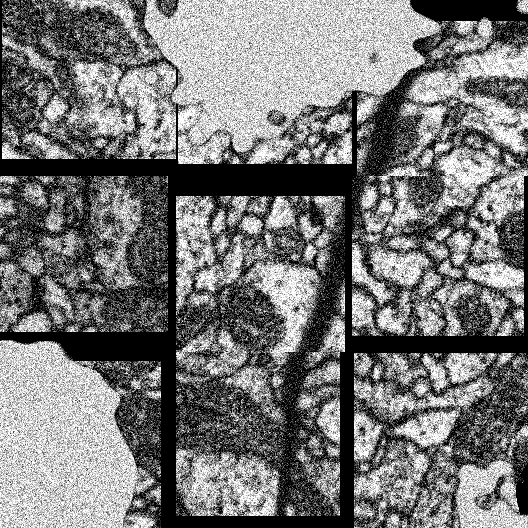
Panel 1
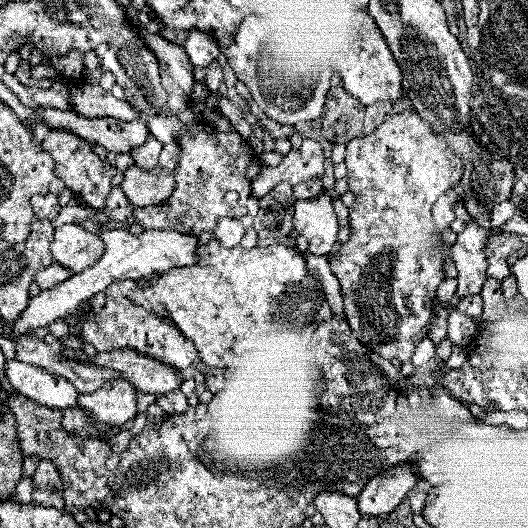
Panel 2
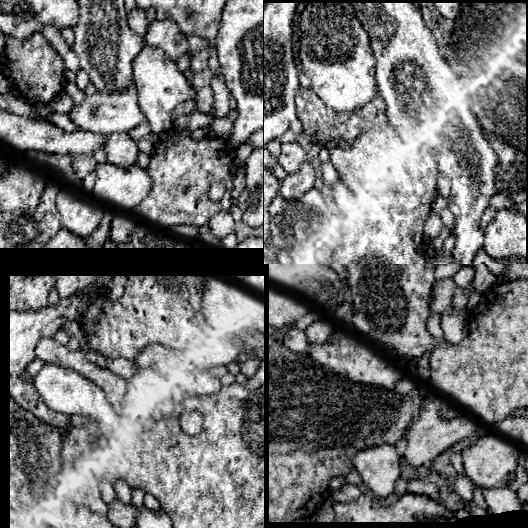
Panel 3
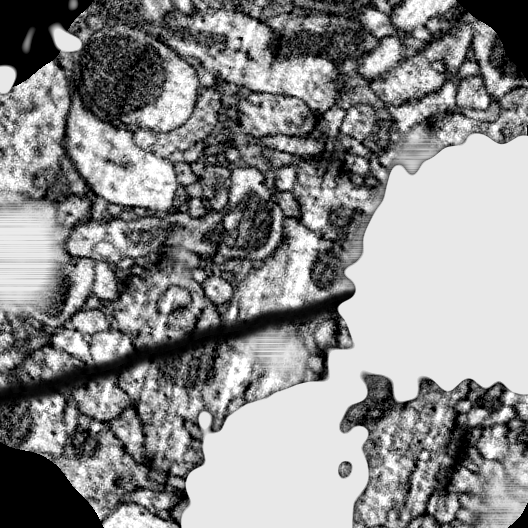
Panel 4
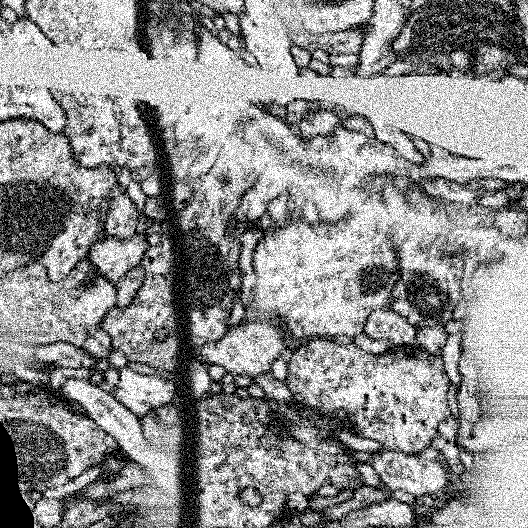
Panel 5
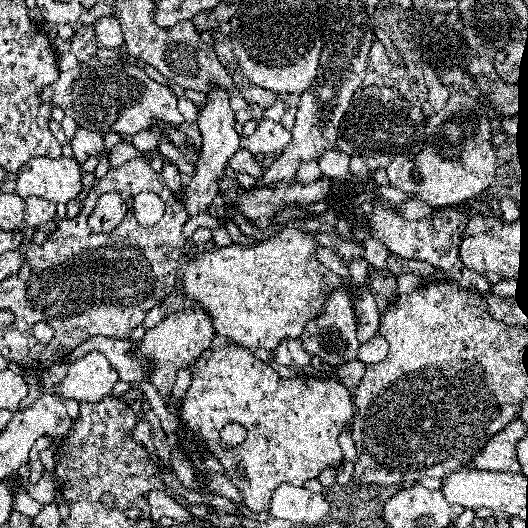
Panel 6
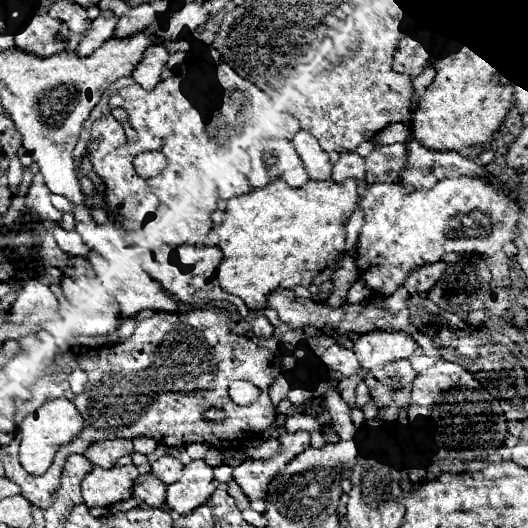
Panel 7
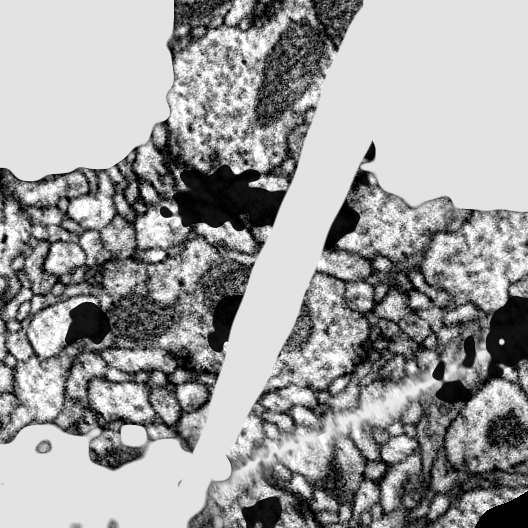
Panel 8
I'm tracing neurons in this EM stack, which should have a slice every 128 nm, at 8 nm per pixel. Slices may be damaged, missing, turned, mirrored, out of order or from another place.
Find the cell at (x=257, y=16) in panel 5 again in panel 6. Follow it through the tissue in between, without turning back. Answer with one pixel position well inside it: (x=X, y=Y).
(x=216, y=121)

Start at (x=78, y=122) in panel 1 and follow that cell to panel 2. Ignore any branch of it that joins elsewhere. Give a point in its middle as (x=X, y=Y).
(x=442, y=213)

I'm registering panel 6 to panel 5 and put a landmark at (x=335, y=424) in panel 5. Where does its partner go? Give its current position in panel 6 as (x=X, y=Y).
(x=227, y=445)

